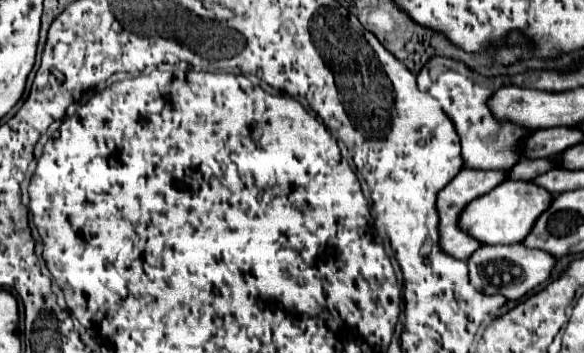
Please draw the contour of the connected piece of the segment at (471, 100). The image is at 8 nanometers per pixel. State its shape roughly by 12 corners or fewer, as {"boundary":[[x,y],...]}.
{"boundary":[[433,57],[417,89],[439,101],[461,139],[463,169],[509,169],[529,131],[497,121],[485,77]]}

